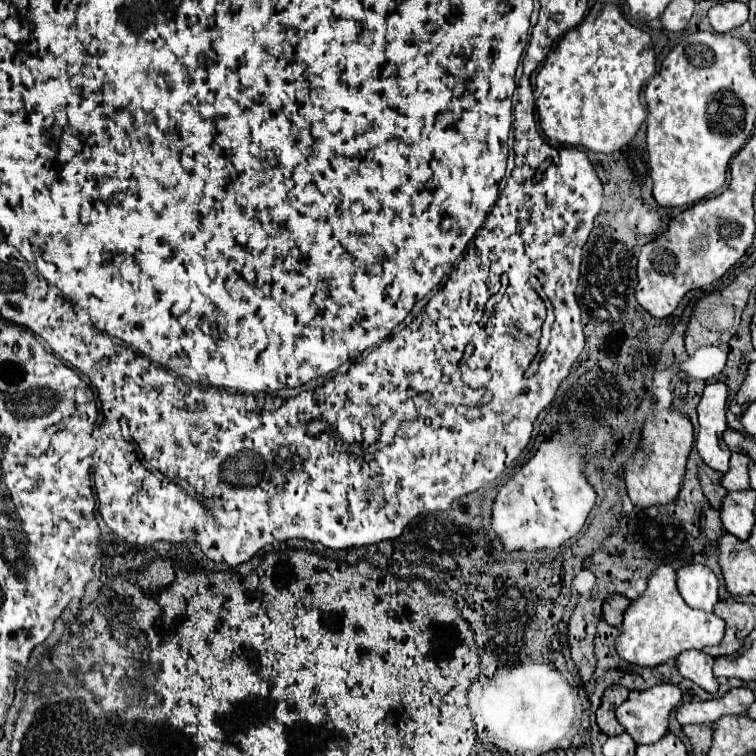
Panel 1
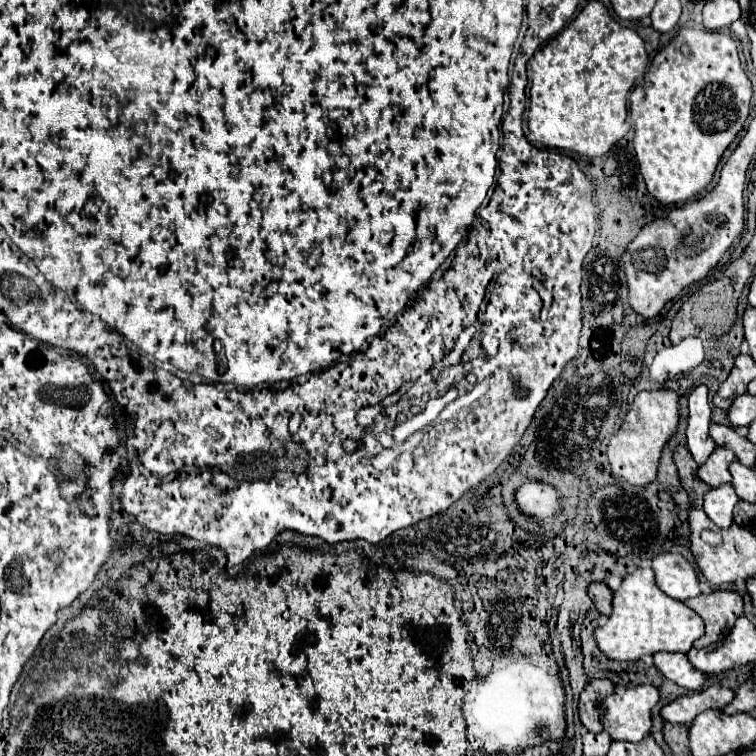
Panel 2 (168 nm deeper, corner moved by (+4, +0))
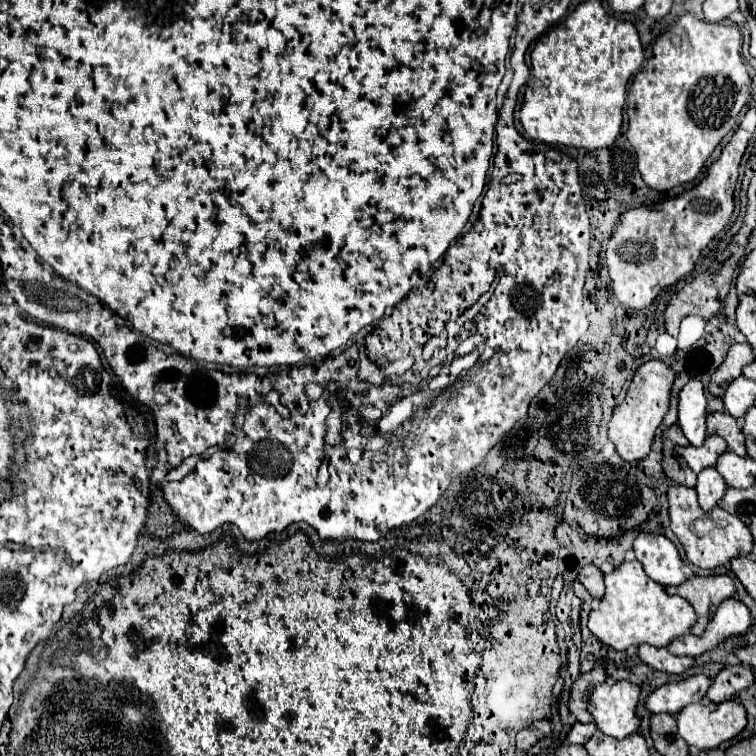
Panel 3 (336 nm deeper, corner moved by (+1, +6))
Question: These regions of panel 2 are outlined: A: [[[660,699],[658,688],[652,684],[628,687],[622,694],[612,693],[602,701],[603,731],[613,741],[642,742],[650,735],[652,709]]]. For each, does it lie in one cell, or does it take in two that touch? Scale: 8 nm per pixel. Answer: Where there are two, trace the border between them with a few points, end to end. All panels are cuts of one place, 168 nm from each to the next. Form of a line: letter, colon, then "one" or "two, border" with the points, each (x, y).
A: one

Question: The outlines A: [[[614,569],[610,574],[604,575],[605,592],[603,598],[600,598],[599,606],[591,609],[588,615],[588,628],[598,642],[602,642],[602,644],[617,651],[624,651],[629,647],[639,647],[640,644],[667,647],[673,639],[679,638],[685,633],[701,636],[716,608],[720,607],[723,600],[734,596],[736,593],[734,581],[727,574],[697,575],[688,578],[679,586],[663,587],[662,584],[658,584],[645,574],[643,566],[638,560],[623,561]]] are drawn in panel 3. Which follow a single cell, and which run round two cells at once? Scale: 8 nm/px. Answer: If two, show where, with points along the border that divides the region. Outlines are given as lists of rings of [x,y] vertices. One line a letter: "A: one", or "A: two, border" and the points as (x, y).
A: two, border (665, 587), (668, 593), (684, 597), (691, 606), (696, 619), (690, 632)

